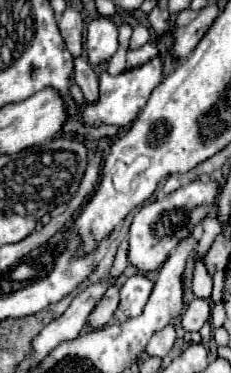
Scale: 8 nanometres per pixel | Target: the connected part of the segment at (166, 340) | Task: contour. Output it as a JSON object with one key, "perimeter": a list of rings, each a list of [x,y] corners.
{"perimeter":[[[169,325],[169,327],[157,331],[157,333],[151,337],[151,341],[149,341],[149,345],[147,345],[145,351],[147,351],[149,355],[155,355],[155,357],[165,357],[165,355],[171,351],[175,339],[177,339],[175,327]]]}

